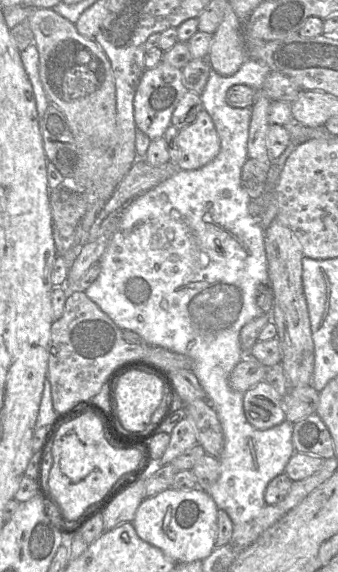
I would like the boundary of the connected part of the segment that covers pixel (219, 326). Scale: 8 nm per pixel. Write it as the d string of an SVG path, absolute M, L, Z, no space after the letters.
M247 57L240 69L231 76L222 76L212 68L209 72L208 81L201 94L203 109L210 115L214 123L215 129L220 138L221 146L218 155L208 164L197 170L178 170L171 177L157 185L156 187L139 195L131 202L129 202L124 209L124 214L120 222L120 226L113 234L105 252L100 257L98 263L100 264L100 274L95 282L86 289L85 294L98 307L107 314L111 320L121 330L132 330L139 334L144 342L150 346L163 347L170 351L184 354L192 359L192 372L198 378L203 390L206 393L207 400L215 409L224 432L225 444L221 455L219 456L220 476L218 480L209 489L208 493L219 509L224 510L232 520L234 525L246 523L256 517L263 507L266 505L264 494L268 484L278 475L285 473L285 468L295 453L292 442L293 424L284 420L279 425L276 425L267 430L259 430L252 426L244 413L243 398L244 393L236 391L231 388L229 384L229 376L234 367L242 360L245 353L240 344L240 331L244 325L253 319L264 314L262 309L258 306L256 296L258 289L263 284L268 284L269 275L267 268L267 257L265 251L265 230L261 226L261 222L256 222L248 212L248 205L252 200L241 185L241 173L248 157L248 138L249 128L252 118L252 108L235 108L227 103L227 92L235 85L247 85L257 90L263 89L264 81L267 75L271 72L270 68L261 61L254 60Z

